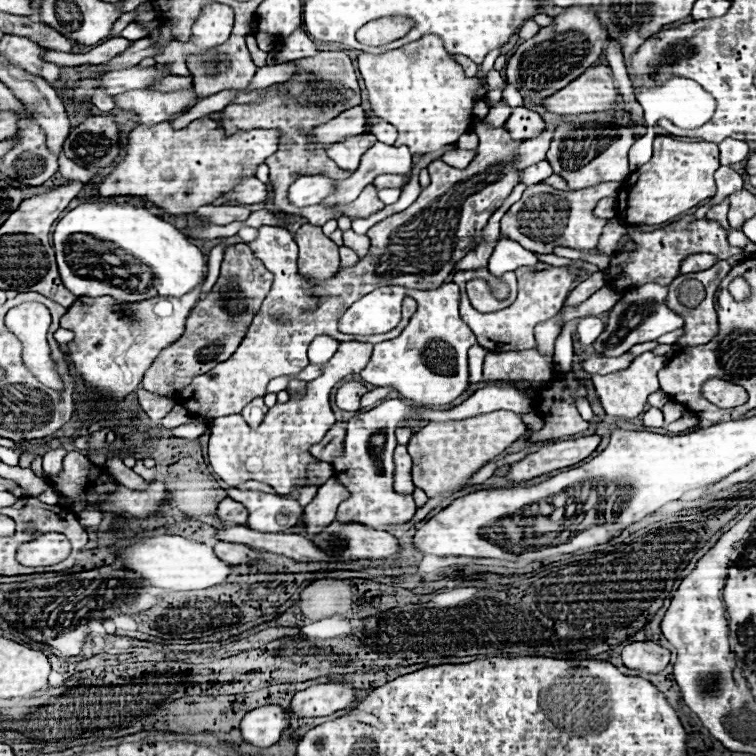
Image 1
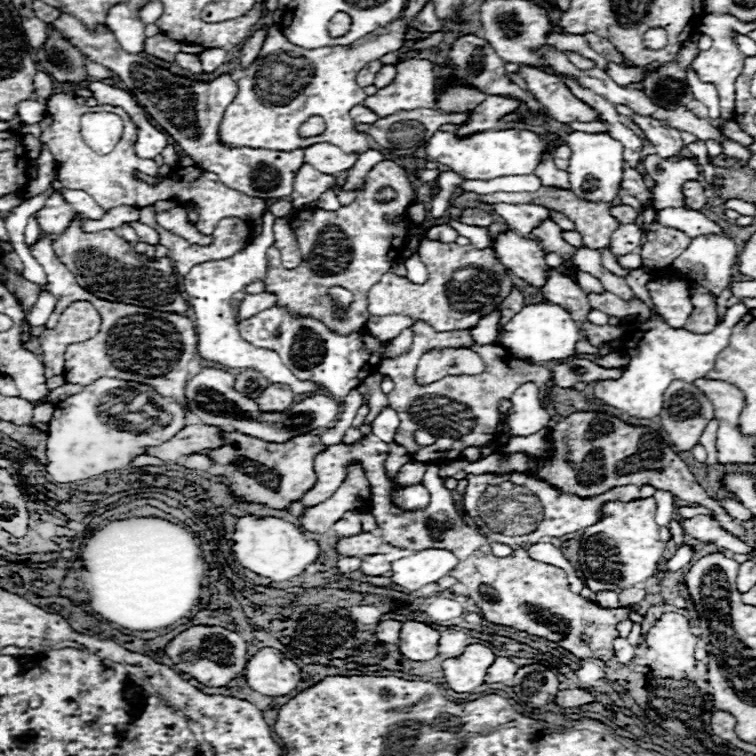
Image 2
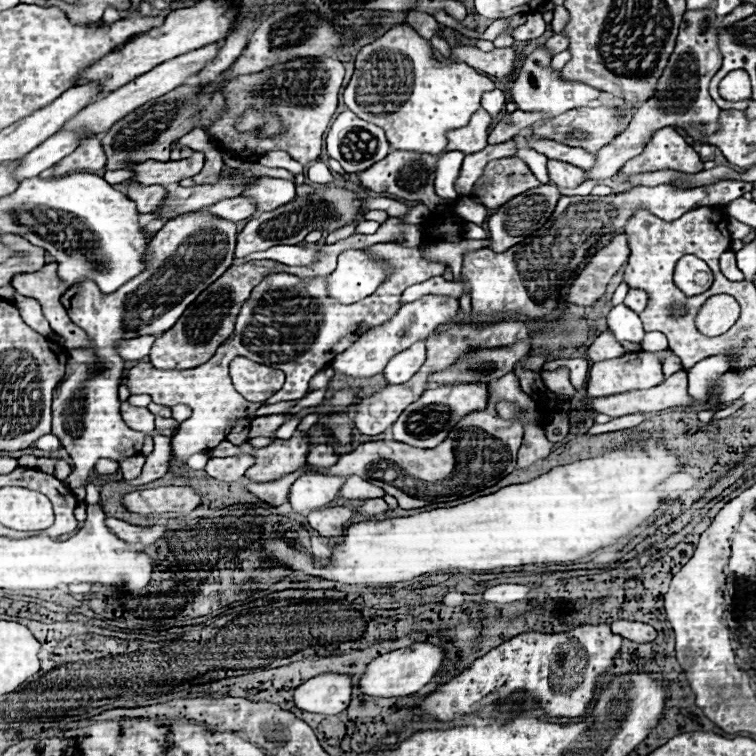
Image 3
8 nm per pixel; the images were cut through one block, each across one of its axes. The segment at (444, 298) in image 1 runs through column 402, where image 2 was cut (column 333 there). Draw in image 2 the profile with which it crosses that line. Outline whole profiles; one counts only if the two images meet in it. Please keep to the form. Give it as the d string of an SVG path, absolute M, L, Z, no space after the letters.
M280 306L262 310L260 314L256 314L252 318L238 320L238 330L254 346L276 350L280 354L282 362L296 374L296 378L316 382L324 390L328 390L332 398L340 398L340 400L344 400L344 396L348 396L348 392L352 388L358 388L360 382L368 374L374 374L378 364L384 358L396 358L396 356L408 352L412 346L410 328L402 330L392 340L378 340L366 328L358 330L356 334L342 336L342 334L336 334L334 330L326 328L316 318L296 316L296 314L290 314L288 308L280 308Z

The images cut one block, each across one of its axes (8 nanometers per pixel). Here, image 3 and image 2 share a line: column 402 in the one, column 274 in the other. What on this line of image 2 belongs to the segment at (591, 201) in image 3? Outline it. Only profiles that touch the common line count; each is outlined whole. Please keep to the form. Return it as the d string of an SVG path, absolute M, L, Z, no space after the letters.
M260 292L260 294L246 294L238 308L238 318L250 318L252 314L258 314L260 310L266 310L268 306L274 306L278 302L278 296L274 292Z

